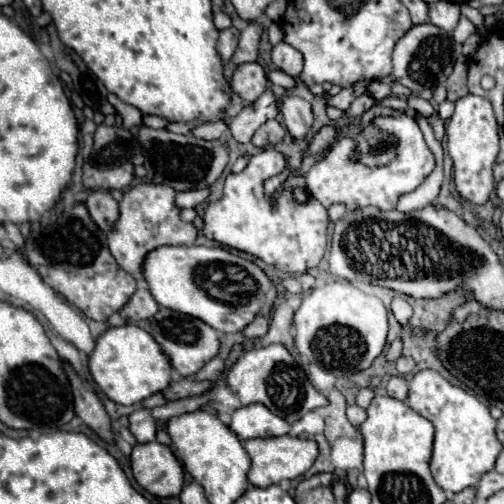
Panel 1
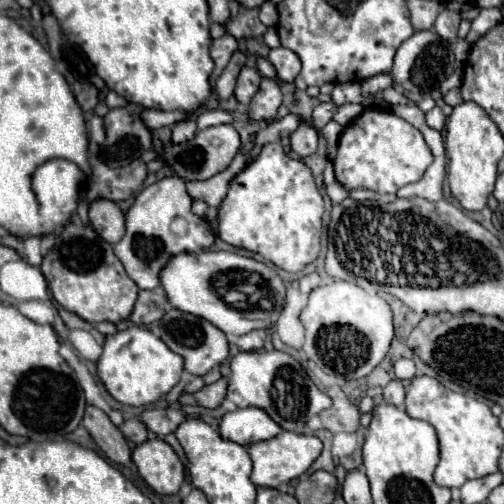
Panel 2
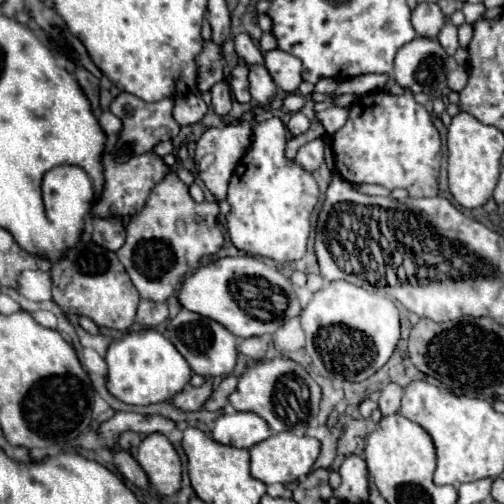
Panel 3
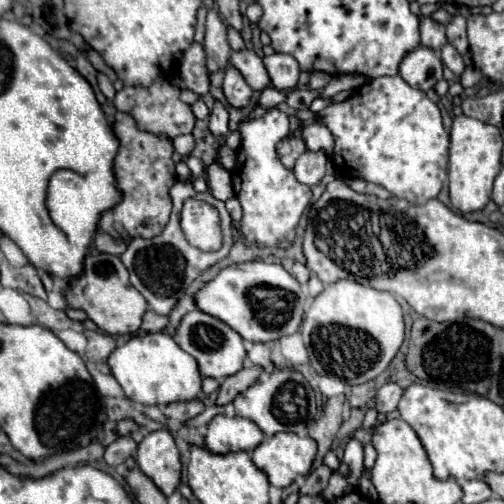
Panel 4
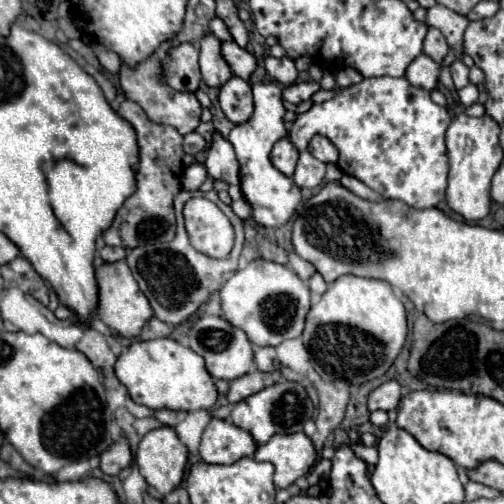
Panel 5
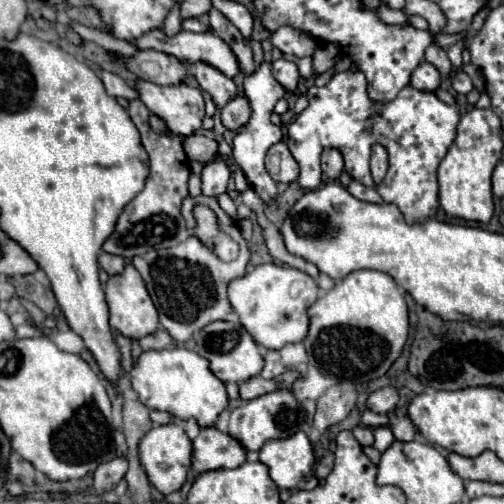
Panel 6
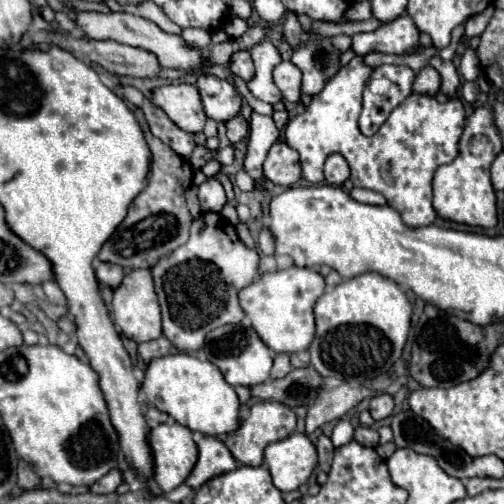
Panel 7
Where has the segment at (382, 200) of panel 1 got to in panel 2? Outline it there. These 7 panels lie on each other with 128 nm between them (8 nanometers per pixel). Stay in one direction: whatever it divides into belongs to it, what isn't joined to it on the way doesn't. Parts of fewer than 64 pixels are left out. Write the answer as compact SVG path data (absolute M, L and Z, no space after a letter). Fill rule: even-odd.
M372 108L362 114L344 128L338 140L338 152L332 162L336 182L348 192L366 188L378 194L396 194L402 186L418 182L432 164L432 152L422 132L388 110ZM366 112L372 112L372 118L366 118L368 124L362 124L362 114Z

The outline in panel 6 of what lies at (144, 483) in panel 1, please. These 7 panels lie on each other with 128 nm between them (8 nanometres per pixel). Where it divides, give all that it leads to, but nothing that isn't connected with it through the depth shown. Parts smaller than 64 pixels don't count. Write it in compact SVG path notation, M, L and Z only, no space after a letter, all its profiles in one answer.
M178 424L156 426L140 440L140 462L148 474L150 484L158 492L170 494L174 490L180 490L180 486L184 484L184 480L188 476L190 462L192 462L192 442Z

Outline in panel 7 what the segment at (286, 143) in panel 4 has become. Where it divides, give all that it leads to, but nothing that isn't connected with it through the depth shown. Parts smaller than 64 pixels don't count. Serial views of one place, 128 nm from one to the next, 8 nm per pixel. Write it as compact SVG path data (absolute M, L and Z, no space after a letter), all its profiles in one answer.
M276 142L264 160L264 176L278 186L292 186L298 182L302 176L298 152L286 142Z

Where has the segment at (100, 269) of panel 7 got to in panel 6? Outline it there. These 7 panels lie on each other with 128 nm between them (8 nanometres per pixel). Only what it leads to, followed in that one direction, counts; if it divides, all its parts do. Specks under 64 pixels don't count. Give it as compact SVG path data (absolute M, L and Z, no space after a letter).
M100 252L98 262L100 262L100 266L102 266L102 268L104 268L108 274L122 272L122 268L124 268L124 258L122 258L122 256L108 254L108 252Z

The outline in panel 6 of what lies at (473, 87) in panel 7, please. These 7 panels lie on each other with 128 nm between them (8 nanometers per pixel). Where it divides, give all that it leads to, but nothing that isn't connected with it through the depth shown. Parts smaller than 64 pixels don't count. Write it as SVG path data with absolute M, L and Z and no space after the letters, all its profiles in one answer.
M456 70L452 74L452 88L458 92L458 94L468 94L472 90L472 80L470 76L464 72L464 70Z

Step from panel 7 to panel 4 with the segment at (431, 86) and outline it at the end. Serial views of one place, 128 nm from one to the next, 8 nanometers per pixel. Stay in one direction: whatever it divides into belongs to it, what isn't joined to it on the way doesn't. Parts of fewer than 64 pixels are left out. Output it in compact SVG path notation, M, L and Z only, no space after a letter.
M418 46L402 58L398 74L412 88L420 88L422 92L426 92L442 80L442 60L436 50Z

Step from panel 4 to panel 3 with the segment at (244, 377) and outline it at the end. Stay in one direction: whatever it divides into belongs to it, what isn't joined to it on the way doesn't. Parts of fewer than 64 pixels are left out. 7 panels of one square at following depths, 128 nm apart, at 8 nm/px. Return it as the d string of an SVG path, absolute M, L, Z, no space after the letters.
M226 376L220 384L218 384L218 388L214 388L214 392L212 392L212 396L204 402L204 410L212 410L212 412L216 412L216 410L222 410L224 406L226 406L226 402L228 402L228 396L230 396L230 392L234 392L234 388L236 388L236 384L238 384L238 380L236 380L236 376Z

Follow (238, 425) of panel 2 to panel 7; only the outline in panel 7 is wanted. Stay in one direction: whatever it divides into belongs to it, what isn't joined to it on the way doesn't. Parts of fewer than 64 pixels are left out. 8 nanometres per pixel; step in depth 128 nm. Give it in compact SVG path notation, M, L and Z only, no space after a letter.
M204 436L198 442L198 462L196 462L192 474L188 476L186 484L192 488L200 488L210 478L236 470L236 468L238 468L238 462L234 460L234 456L226 448L226 444L220 442L216 436Z

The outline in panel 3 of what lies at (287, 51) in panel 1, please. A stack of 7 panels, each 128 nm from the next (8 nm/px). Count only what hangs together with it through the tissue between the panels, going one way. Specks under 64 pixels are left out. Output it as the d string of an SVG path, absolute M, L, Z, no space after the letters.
M276 48L276 50L266 52L264 60L266 60L264 66L268 68L268 72L274 78L274 82L276 82L278 88L282 88L288 94L292 94L292 92L298 90L298 86L302 82L302 78L300 78L302 62L296 56L288 54L288 52L280 50L280 48Z

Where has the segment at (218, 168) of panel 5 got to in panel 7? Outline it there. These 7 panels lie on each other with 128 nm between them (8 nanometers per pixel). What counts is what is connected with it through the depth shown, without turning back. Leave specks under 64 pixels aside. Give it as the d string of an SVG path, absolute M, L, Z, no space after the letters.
M208 178L204 184L198 186L198 198L204 212L220 212L226 204L226 192L216 178Z

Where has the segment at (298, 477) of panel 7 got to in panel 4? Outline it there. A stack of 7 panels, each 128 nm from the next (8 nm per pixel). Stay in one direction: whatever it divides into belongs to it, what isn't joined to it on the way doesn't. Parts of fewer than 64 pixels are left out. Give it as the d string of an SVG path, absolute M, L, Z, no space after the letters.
M280 432L266 438L252 452L252 462L260 468L272 486L286 488L296 476L308 474L316 458L316 442L312 438L300 438L292 432Z

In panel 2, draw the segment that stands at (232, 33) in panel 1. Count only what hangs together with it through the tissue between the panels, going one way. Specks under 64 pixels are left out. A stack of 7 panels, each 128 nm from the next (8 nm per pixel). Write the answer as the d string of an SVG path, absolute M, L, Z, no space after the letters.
M224 34L222 38L216 38L212 40L212 46L210 46L210 56L214 58L216 62L216 68L212 72L212 80L216 80L220 76L220 72L226 68L232 52L236 50L236 38L232 34Z

